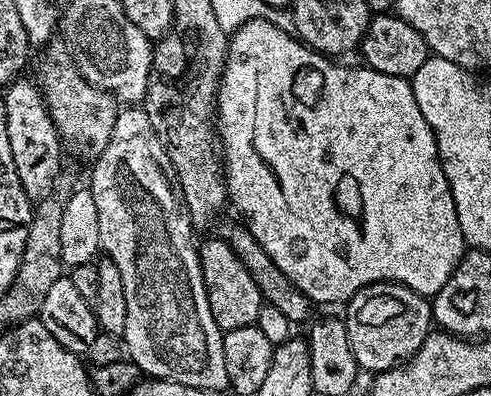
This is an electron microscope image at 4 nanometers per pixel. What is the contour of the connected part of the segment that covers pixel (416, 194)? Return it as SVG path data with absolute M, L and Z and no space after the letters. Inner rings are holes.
M255 18L231 31L228 40L228 55L224 58L224 74L220 78L220 90L216 93L215 124L222 147L224 182L228 186L230 206L242 217L242 225L247 228L266 248L266 256L290 276L294 288L308 297L309 302L340 302L346 304L362 288L379 282L403 282L406 288L425 296L434 296L450 280L454 268L464 255L466 243L462 228L458 224L458 212L454 208L454 196L442 172L434 132L426 124L426 116L418 109L414 100L412 83L407 78L386 76L363 65L358 68L340 65L339 61L325 56L319 50L304 45L293 33L275 26L275 21Z

